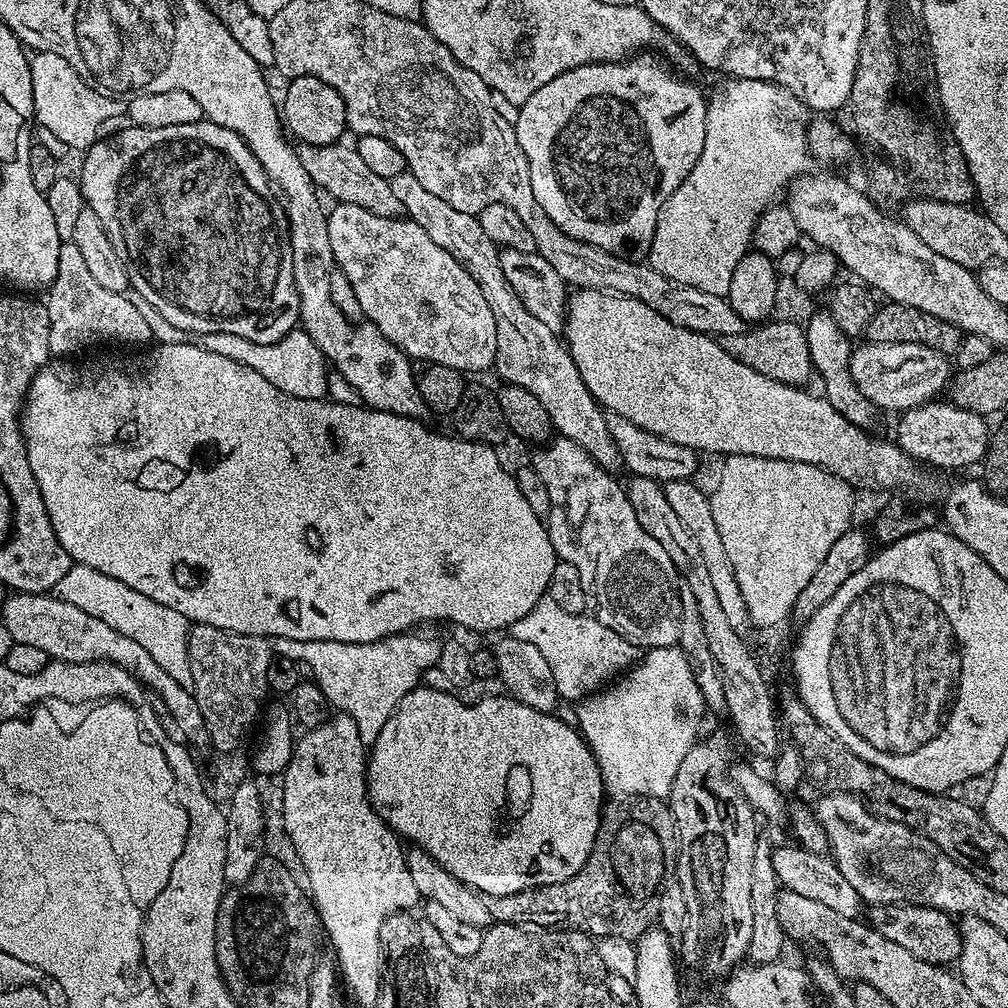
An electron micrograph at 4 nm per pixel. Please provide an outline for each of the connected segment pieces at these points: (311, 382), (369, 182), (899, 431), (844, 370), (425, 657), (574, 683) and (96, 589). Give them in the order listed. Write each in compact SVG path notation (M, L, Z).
M301 328L286 333L274 343L250 342L246 338L238 338L238 334L222 334L221 332L205 332L198 343L210 354L222 354L222 358L234 358L242 366L250 366L250 370L258 370L266 382L274 382L278 390L283 390L296 398L307 400L323 399L328 392L328 364L321 351L315 346L313 339Z
M337 142L318 147L316 144L301 143L297 152L313 184L323 193L328 192L337 203L358 205L372 214L383 217L398 218L403 215L404 207L395 195L391 181L379 177L370 169L353 145Z
M929 402L922 408L907 408L899 413L894 442L911 460L921 466L929 464L932 468L968 468L971 464L979 465L987 453L990 435L989 421L970 410L962 410L951 402Z
M820 310L817 316L809 318L806 331L813 369L818 373L818 380L820 376L821 382L824 383L822 389L824 399L830 402L830 406L834 406L834 410L838 410L838 414L842 414L842 418L850 418L854 426L865 430L871 429L873 427L871 424L878 415L878 409L870 402L870 398L866 398L866 394L862 394L862 390L858 390L850 374L853 341L836 325L834 318L826 310Z
M400 633L368 643L336 642L334 639L303 641L278 636L270 643L275 655L310 665L311 679L326 695L329 705L354 719L359 737L370 746L377 740L401 698L423 679L426 670L435 668L438 662L441 641L416 634Z
M547 598L539 600L526 618L518 618L511 626L510 635L531 642L546 657L550 670L554 670L560 700L564 702L579 702L601 691L613 678L627 673L642 656L640 645L622 638L610 626L602 626L595 615L566 614L566 610Z
M73 563L66 574L56 584L55 595L62 600L74 600L86 614L94 614L94 618L102 618L114 630L125 633L134 642L142 642L149 646L156 644L168 644L168 656L172 660L180 662L188 659L188 630L189 621L177 618L174 610L170 606L162 606L154 602L154 598L146 598L146 594L138 594L126 582L118 582L118 578L110 578L110 574L102 574L85 564Z

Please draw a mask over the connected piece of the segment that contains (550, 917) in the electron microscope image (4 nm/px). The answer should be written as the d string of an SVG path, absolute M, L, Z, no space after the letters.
M655 796L612 798L600 813L596 841L574 878L505 896L484 896L486 910L490 910L490 918L498 924L575 930L587 932L593 938L617 936L635 942L661 915L660 887L667 876L669 879L673 875L677 851L676 823L663 799Z

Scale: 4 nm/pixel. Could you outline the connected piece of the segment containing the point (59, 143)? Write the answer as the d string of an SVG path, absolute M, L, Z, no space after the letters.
M36 52L30 60L30 82L34 90L34 120L37 124L34 130L35 143L45 146L58 162L63 161L67 156L68 148L80 148L79 150L89 148L101 135L100 127L107 120L112 120L115 116L123 117L126 112L123 99L87 84L78 74L78 70L74 70L74 66L70 66L70 62L66 62L66 58L58 54Z

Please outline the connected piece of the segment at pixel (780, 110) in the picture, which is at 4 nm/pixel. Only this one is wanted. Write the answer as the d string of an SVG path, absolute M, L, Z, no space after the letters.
M728 78L723 82L725 84L708 100L702 154L698 154L698 162L694 162L690 174L686 174L682 186L670 194L666 201L668 208L663 205L658 214L656 224L664 224L664 228L654 230L654 240L660 240L660 244L656 244L656 265L652 268L682 286L694 286L694 290L727 297L734 266L742 262L752 247L774 260L801 239L798 224L787 205L764 210L783 197L793 179L809 171L812 155L803 124L807 121L808 109L796 95L777 84L767 84L765 80Z

